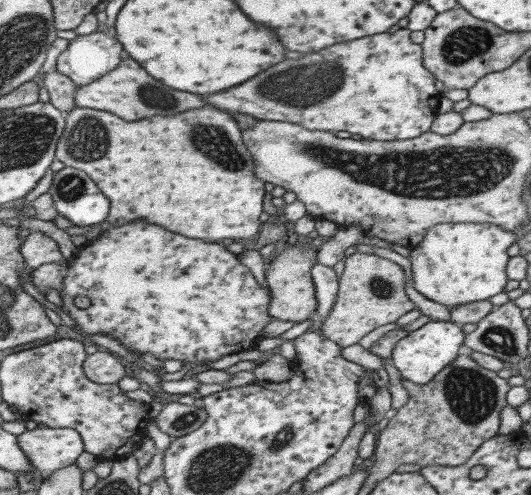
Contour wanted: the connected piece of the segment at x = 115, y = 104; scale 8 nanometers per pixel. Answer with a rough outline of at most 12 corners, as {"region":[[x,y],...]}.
{"region":[[131,58],[75,88],[75,107],[125,122],[206,106]]}

